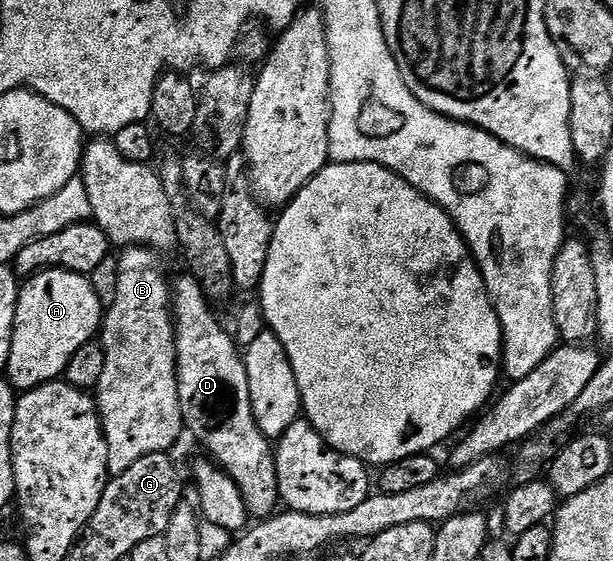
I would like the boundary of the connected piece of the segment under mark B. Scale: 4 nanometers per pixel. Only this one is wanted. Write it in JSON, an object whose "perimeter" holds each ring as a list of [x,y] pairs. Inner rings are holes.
{"perimeter":[[[130,246],[125,249],[123,256],[117,257],[118,281],[116,282],[116,298],[105,309],[102,327],[100,329],[100,343],[106,349],[106,361],[104,362],[104,375],[100,378],[96,389],[96,403],[98,416],[102,419],[104,438],[108,442],[108,470],[111,477],[124,474],[132,462],[137,462],[144,454],[153,452],[171,451],[170,447],[184,436],[184,425],[182,422],[182,403],[180,402],[180,390],[178,389],[178,351],[176,350],[176,334],[174,333],[174,310],[172,307],[172,276],[166,273],[166,264],[162,261],[161,251],[147,248],[145,246]]]}

